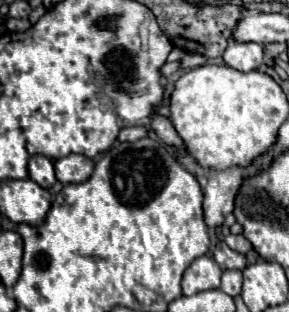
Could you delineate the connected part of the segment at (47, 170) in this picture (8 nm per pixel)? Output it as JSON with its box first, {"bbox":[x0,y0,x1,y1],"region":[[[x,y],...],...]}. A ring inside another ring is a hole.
{"bbox":[28,154,56,188],"region":[[[36,154],[36,156],[30,156],[28,160],[28,174],[34,182],[38,182],[42,188],[50,188],[54,182],[56,182],[56,176],[54,176],[54,166],[52,166],[52,160],[42,156],[42,154]]]}

